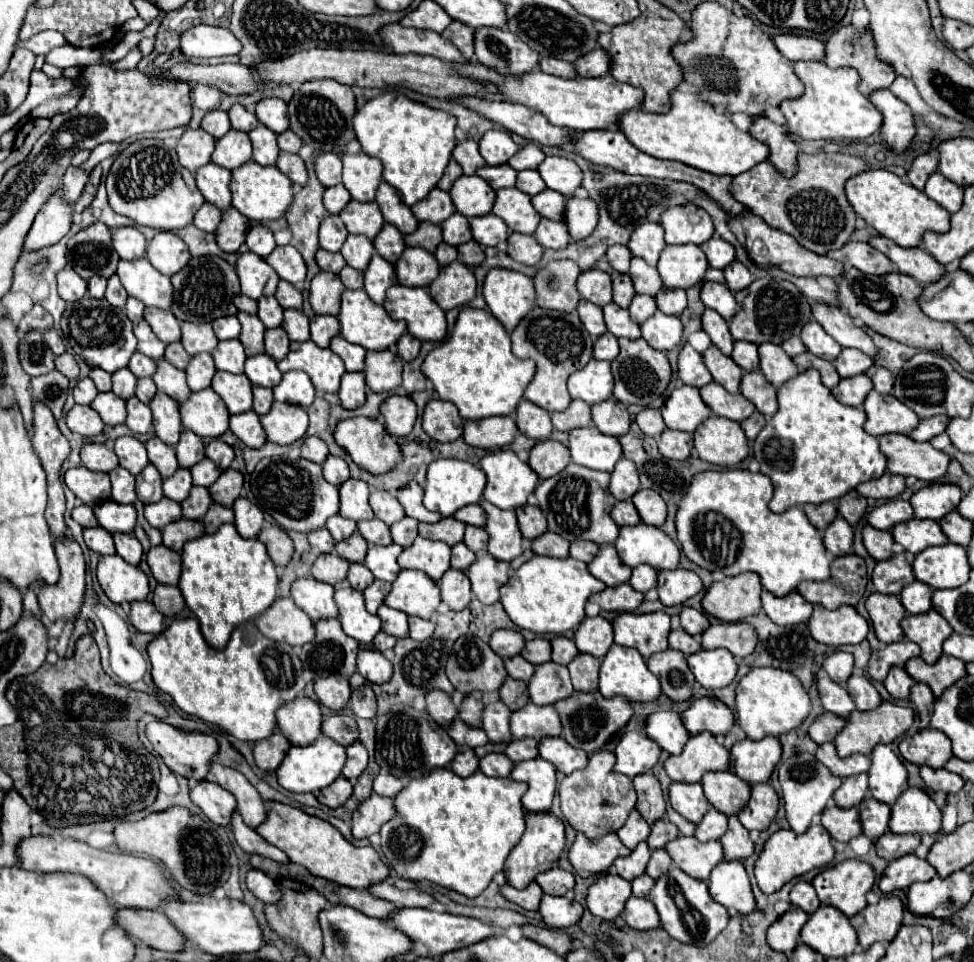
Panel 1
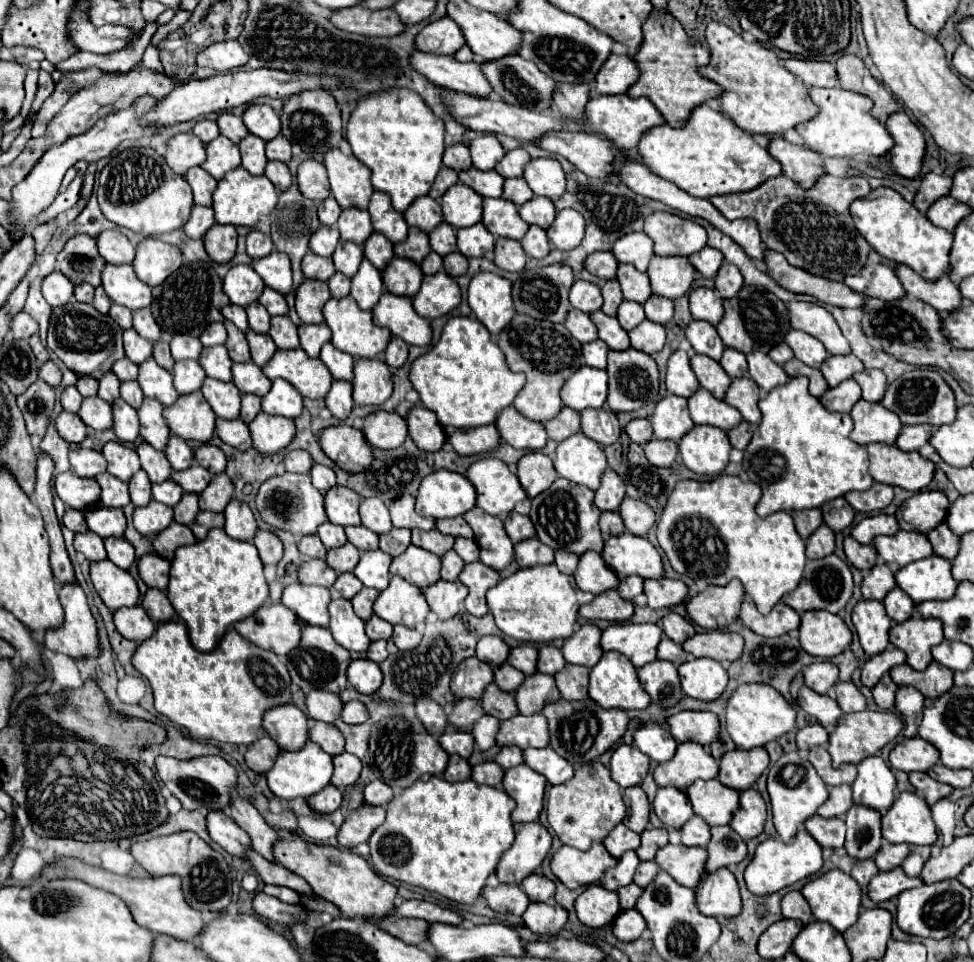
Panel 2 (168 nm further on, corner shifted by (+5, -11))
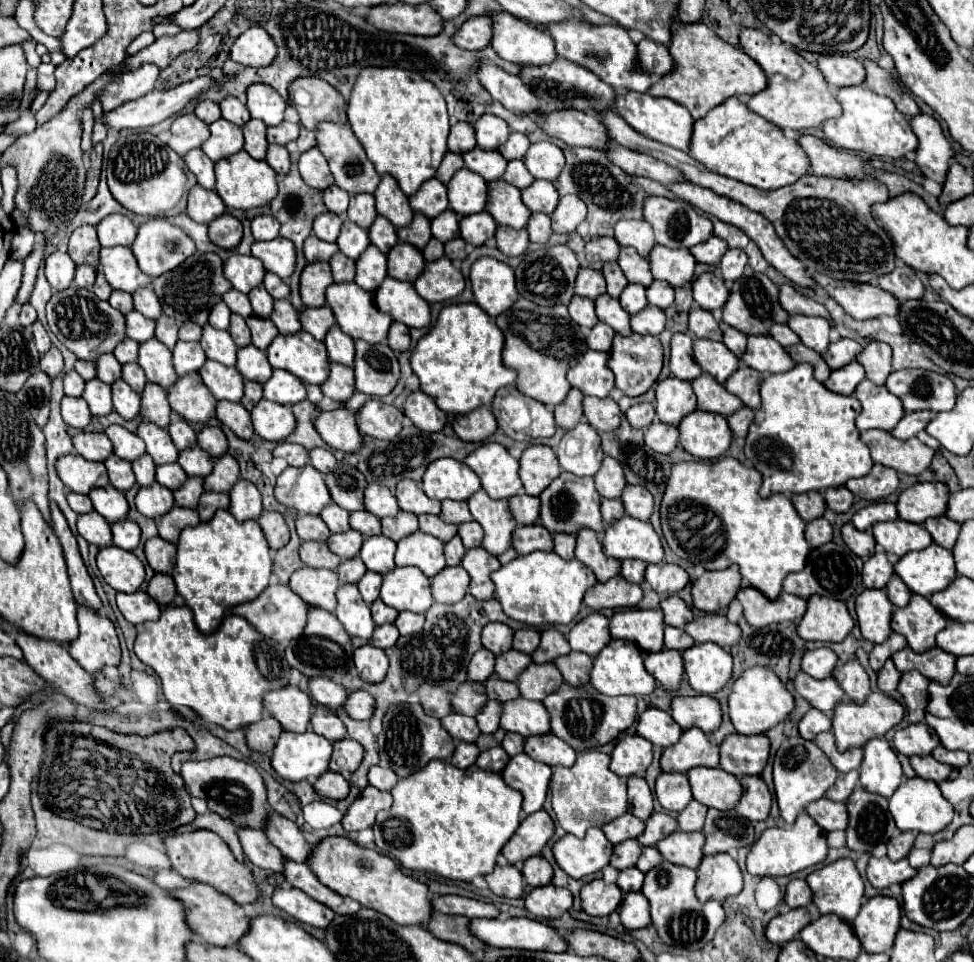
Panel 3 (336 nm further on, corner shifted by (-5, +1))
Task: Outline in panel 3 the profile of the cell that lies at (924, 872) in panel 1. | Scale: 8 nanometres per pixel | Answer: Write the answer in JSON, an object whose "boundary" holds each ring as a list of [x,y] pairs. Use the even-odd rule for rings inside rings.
{"boundary":[[[872,857],[868,863],[868,881],[876,889],[884,889],[892,883],[904,883],[906,879],[912,879],[916,873],[918,871],[910,867],[908,859],[890,861],[888,857],[882,857],[882,859]]]}

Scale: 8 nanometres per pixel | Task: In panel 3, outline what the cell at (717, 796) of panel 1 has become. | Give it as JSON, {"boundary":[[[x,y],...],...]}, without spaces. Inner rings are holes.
{"boundary":[[[694,767],[688,771],[688,779],[694,799],[704,803],[706,807],[728,811],[734,809],[738,805],[738,799],[742,797],[742,785],[738,777],[722,771],[720,767]]]}

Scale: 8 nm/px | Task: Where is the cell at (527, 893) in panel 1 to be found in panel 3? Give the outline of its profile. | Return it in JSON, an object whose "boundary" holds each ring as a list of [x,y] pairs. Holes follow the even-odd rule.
{"boundary":[[[506,865],[506,867],[496,867],[490,875],[486,875],[488,887],[498,895],[498,897],[510,897],[510,899],[520,899],[524,893],[524,875],[518,867]]]}

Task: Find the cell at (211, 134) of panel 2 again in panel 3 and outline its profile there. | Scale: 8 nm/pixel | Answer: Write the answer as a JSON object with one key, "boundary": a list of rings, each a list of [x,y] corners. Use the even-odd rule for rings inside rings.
{"boundary":[[[200,101],[196,105],[196,111],[194,111],[206,125],[218,121],[222,115],[220,115],[220,107],[216,103],[210,103],[210,101]]]}

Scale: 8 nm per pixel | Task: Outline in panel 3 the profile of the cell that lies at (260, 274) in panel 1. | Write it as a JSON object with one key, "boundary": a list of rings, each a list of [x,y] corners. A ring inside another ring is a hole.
{"boundary":[[[234,253],[224,263],[224,277],[242,293],[250,293],[254,287],[262,285],[266,269],[260,259],[254,255],[238,255]]]}

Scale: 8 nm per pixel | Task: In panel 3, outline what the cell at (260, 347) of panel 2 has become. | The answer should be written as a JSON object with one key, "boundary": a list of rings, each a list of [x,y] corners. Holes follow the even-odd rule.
{"boundary":[[[256,315],[248,317],[246,323],[248,323],[250,331],[252,331],[252,343],[254,343],[258,349],[266,351],[268,345],[270,345],[270,343],[276,339],[276,335],[278,335],[278,329],[274,327],[274,323],[272,323],[270,319],[262,319],[262,317],[256,317]]]}

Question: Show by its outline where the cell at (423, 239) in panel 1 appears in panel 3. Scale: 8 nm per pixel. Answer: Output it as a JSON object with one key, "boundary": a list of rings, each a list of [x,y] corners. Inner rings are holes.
{"boundary":[[[414,213],[414,221],[408,227],[398,229],[398,239],[402,243],[410,243],[418,249],[424,249],[426,243],[430,241],[432,231],[430,231],[430,219],[426,219],[426,215],[422,213]]]}

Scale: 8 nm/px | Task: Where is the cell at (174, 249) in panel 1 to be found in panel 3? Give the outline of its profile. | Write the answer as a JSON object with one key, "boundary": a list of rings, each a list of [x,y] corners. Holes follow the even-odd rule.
{"boundary":[[[150,219],[140,225],[132,253],[140,269],[150,277],[178,267],[196,251],[194,241],[166,219]]]}

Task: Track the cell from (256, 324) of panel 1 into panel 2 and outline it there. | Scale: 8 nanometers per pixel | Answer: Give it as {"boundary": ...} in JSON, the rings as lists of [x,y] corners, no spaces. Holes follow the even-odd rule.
{"boundary":[[[224,321],[224,327],[226,327],[226,333],[228,333],[226,349],[228,349],[230,359],[236,361],[236,363],[246,363],[246,361],[250,361],[250,351],[248,351],[246,335],[244,335],[240,329],[236,329],[234,323]]]}

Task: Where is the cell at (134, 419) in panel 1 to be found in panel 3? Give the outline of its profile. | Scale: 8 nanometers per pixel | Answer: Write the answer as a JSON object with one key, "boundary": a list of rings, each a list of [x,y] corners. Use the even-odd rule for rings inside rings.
{"boundary":[[[122,379],[112,385],[112,395],[114,395],[114,409],[124,417],[124,419],[134,419],[140,415],[140,395],[130,389],[128,383]]]}

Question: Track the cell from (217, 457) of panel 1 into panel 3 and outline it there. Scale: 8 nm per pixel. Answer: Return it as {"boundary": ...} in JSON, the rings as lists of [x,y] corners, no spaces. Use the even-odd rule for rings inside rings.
{"boundary":[[[204,427],[198,433],[198,445],[214,459],[222,457],[228,451],[228,439],[220,427]]]}

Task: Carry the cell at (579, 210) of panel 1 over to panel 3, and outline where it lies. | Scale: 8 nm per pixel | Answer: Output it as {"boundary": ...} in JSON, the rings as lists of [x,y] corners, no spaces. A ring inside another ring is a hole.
{"boundary":[[[566,195],[560,199],[552,213],[552,229],[556,233],[574,233],[576,227],[586,219],[586,205],[578,195]]]}

